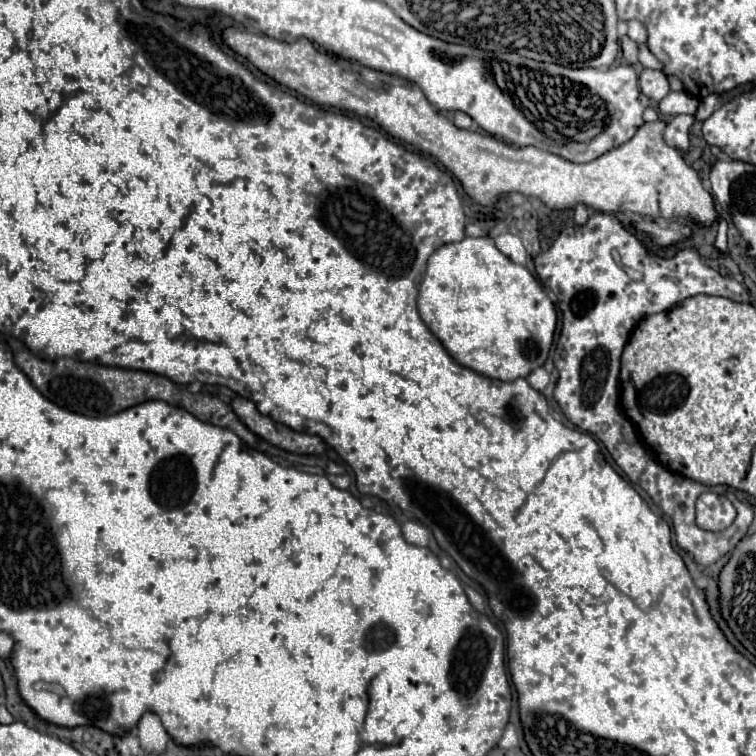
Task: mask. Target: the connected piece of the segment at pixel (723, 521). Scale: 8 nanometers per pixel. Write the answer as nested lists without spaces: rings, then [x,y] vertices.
[[[713,492],[701,494],[697,498],[695,512],[697,512],[695,522],[703,530],[711,532],[725,530],[733,522],[733,504],[723,494],[713,494]]]

